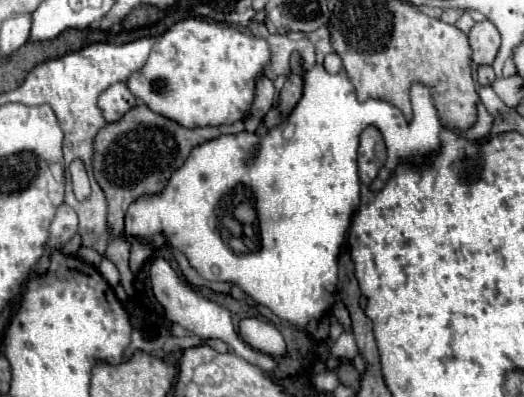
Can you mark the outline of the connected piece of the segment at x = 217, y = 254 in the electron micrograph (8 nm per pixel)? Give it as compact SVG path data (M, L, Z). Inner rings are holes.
M314 65L310 71L306 71L304 75L304 95L302 99L298 101L298 105L294 107L294 111L288 115L286 121L282 121L280 125L276 125L272 131L268 131L264 137L258 139L258 135L254 133L248 133L248 131L242 131L242 133L236 133L236 135L222 135L222 137L216 137L212 141L206 141L198 147L194 147L194 151L188 155L186 163L174 171L174 175L170 177L170 183L158 193L158 195L144 195L142 199L136 199L130 207L128 207L128 213L126 213L126 229L124 233L128 237L140 237L142 241L150 243L150 239L158 233L164 235L166 243L172 245L174 249L180 249L190 265L194 269L198 269L198 273L208 279L208 281L230 281L234 285L238 285L244 293L248 293L256 303L268 307L274 315L278 315L280 319L284 321L290 321L294 325L300 325L304 327L308 321L318 321L322 317L322 313L334 305L336 301L336 281L338 281L338 251L340 251L340 245L346 237L346 231L350 227L350 221L352 221L352 215L356 213L358 205L360 205L360 181L358 181L358 141L360 141L360 135L366 127L376 127L382 137L384 137L384 143L386 143L386 149L388 149L388 159L384 163L384 167L380 169L380 175L378 175L378 181L384 185L384 181L392 175L394 167L398 165L398 161L406 159L406 161L412 161L412 163L422 163L426 159L426 155L420 155L420 153L428 153L428 151L434 151L438 145L440 145L440 131L444 129L442 121L440 121L440 115L438 115L438 109L432 101L432 95L430 95L430 87L426 87L424 83L420 81L412 81L412 109L414 109L414 117L412 121L404 123L404 117L400 113L398 107L394 107L392 103L386 103L386 101L364 101L364 103L358 103L356 99L356 93L354 93L354 85L350 83L346 71L342 69L340 73L336 75L330 75L324 65ZM238 201L250 201L252 207L254 207L254 213L256 213L256 221L258 221L258 227L240 227L240 223L234 221L234 209L238 207Z

